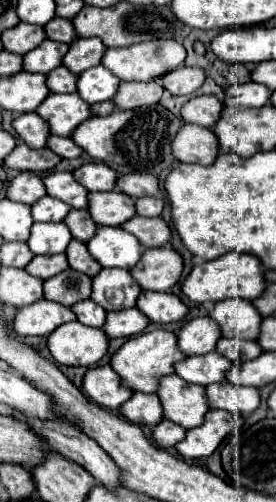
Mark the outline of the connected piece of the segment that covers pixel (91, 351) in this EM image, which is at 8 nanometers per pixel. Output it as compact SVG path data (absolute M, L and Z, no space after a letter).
M72 321L60 325L48 337L48 349L60 365L92 367L108 353L108 337L102 329Z

